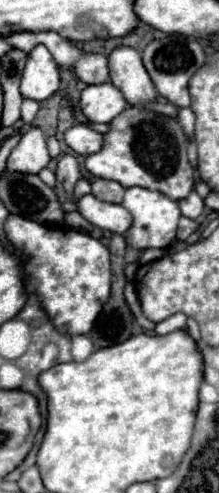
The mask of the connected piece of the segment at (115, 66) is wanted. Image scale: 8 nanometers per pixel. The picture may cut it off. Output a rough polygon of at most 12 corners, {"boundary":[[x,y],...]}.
{"boundary":[[116,46],[108,54],[110,82],[130,106],[156,100],[140,52]]}

